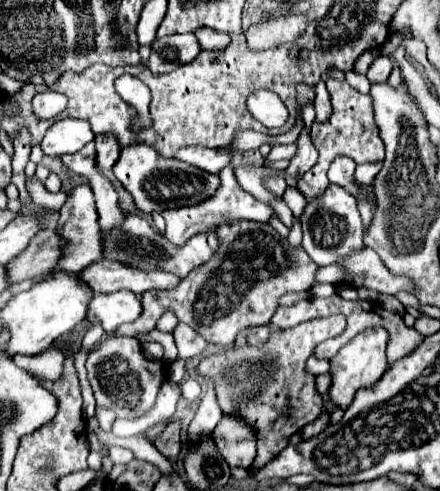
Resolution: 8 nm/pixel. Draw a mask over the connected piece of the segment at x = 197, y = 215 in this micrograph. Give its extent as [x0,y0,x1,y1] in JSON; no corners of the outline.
[161,166,273,246]

